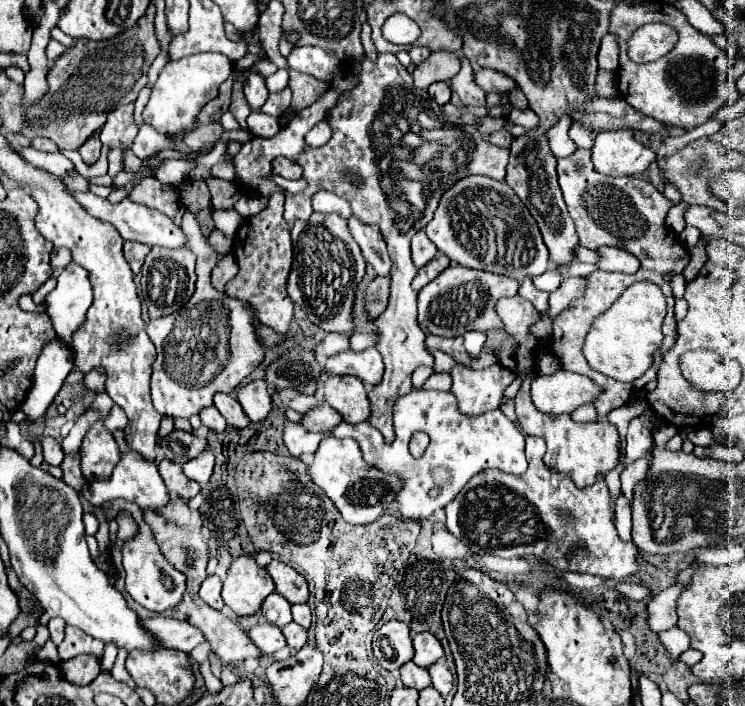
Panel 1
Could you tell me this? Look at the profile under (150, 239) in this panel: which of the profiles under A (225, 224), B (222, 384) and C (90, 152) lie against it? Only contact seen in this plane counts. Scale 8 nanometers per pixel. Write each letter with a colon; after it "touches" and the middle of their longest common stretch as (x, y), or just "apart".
A: apart
B: touches (185, 234)
C: apart

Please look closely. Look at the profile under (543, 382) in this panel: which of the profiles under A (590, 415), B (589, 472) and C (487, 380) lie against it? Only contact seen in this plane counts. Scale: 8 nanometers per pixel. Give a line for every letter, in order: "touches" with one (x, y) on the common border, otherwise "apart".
A: touches (581, 405)
B: touches (542, 411)
C: apart

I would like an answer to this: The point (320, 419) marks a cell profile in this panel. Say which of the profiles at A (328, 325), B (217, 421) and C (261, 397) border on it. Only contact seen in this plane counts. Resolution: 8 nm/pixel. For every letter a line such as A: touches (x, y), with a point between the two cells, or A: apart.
A: apart
B: apart
C: apart

